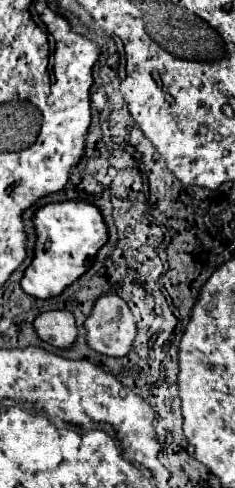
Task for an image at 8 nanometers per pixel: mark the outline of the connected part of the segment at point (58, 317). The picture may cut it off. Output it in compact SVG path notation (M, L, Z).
M48 311L42 313L36 321L34 327L38 331L38 337L58 349L68 349L72 347L76 339L76 321L70 311Z

